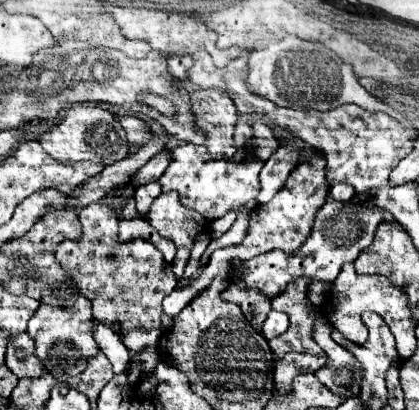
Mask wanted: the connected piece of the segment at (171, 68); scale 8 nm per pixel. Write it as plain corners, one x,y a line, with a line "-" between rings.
184,55
184,57
168,57
168,73
172,77
178,77
180,81
186,81
188,79
188,69
192,67
192,57
190,55

